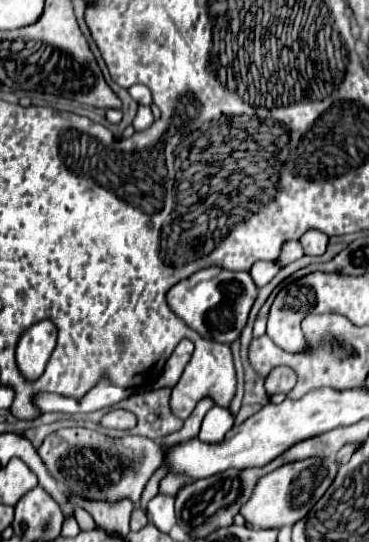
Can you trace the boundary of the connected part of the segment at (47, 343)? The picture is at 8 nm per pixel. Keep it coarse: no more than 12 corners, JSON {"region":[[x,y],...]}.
{"region":[[48,319],[20,335],[18,371],[26,381],[42,375],[56,329]]}

